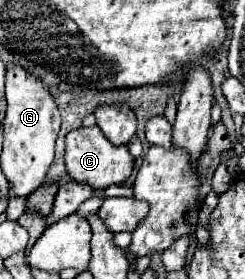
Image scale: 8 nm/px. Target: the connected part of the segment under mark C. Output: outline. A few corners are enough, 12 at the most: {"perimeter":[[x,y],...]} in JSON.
{"perimeter":[[100,127],[66,135],[66,173],[92,189],[132,175],[126,145]]}

